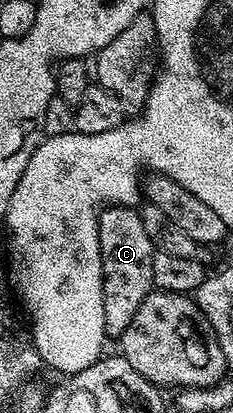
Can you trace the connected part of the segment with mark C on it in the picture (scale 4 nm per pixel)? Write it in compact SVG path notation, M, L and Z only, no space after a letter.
M109 206L100 214L98 242L104 271L104 335L109 341L119 341L120 335L134 322L138 306L154 291L152 254L154 241L146 234L142 218L135 207Z

